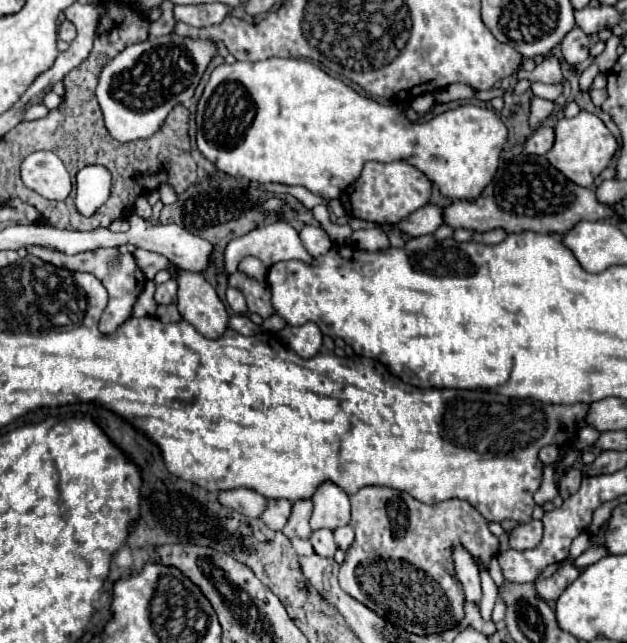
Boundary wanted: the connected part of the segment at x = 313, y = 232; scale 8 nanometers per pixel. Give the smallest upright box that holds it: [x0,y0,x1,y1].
[300,226,332,258]

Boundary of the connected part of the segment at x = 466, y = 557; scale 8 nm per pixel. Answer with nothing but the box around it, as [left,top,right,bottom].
[452,544,482,604]

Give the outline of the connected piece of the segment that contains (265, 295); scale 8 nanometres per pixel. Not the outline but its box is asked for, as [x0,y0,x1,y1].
[228,270,274,318]

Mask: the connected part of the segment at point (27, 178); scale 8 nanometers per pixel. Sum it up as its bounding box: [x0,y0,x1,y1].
[22,152,72,200]

